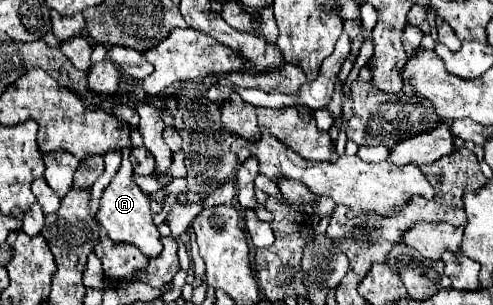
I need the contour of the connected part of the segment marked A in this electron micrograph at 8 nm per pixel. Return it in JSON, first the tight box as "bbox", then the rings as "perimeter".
{"bbox":[99,145,163,257],"perimeter":[[[130,145],[122,150],[122,161],[117,175],[101,195],[101,207],[99,207],[99,223],[103,227],[103,233],[113,239],[113,243],[129,243],[135,245],[137,249],[143,251],[147,257],[159,257],[163,251],[161,243],[161,233],[157,231],[153,223],[153,215],[149,209],[149,199],[147,195],[135,185],[133,181],[133,169],[131,169],[130,153],[133,147]]]}

